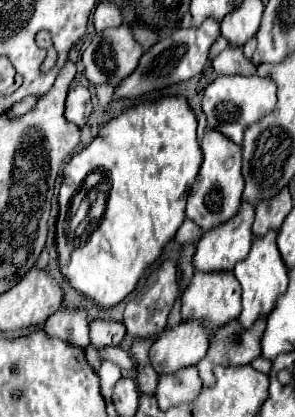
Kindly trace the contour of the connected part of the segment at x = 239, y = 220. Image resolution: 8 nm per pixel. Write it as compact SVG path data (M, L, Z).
M242 203L234 219L212 231L206 231L196 243L196 251L192 257L196 271L232 271L232 267L240 259L246 259L254 239L252 221L254 207L250 203Z

